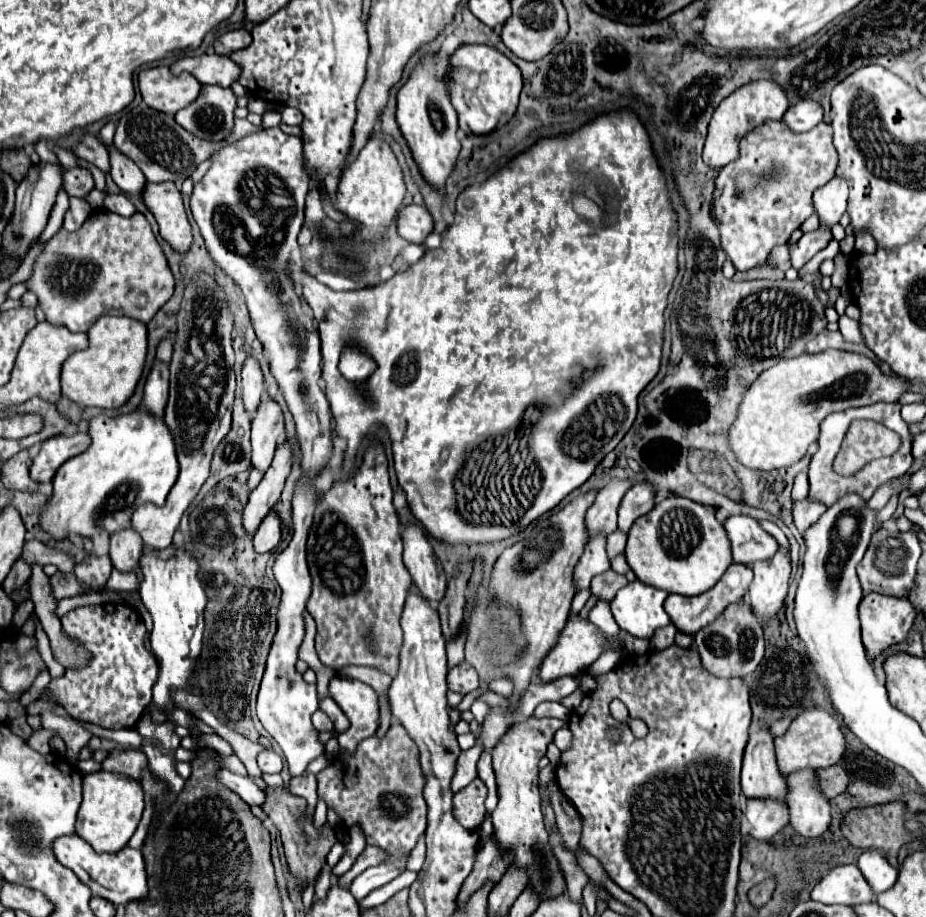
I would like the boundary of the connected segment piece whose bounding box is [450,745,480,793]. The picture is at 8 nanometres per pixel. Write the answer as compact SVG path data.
M474 745L472 749L468 751L462 751L460 757L458 757L458 769L456 769L456 775L452 779L452 791L456 793L460 787L468 785L468 781L472 781L476 775L476 763L478 763L478 757L480 757L480 747Z

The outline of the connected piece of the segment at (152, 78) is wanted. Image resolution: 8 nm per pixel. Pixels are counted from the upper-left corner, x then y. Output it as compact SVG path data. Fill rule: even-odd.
M166 65L142 69L138 85L144 103L162 113L178 113L198 97L202 87L190 73L176 77Z

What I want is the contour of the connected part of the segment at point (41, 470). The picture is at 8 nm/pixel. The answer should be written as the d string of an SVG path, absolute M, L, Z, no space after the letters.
M74 433L74 435L56 435L42 443L40 453L32 461L30 477L38 483L52 481L56 471L68 459L84 453L90 447L92 439L88 433Z

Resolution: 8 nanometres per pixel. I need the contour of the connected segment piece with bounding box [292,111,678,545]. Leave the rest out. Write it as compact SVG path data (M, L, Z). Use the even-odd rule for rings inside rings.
M622 111L622 113L602 115L602 117L598 117L596 121L588 123L588 125L584 125L580 131L576 131L576 133L572 133L572 135L566 135L566 137L552 137L552 139L542 139L542 141L536 143L532 149L528 149L526 153L522 153L522 155L518 155L514 161L510 161L510 163L508 163L498 175L492 175L488 181L484 181L484 183L480 183L480 185L472 185L472 187L464 189L464 191L458 195L458 199L456 199L454 223L442 233L442 243L440 243L440 247L434 249L434 251L426 251L424 257L422 257L416 265L408 267L408 269L402 271L402 273L396 273L392 279L388 279L388 281L384 281L384 283L378 283L378 285L372 285L372 287L364 287L364 289L356 289L356 291L332 291L330 287L318 283L314 277L310 277L306 271L298 271L298 267L296 267L294 261L292 261L292 275L294 275L294 281L302 285L302 295L304 295L304 299L308 301L308 305L310 305L310 309L312 309L316 321L318 321L318 331L320 331L320 339L322 339L322 361L324 361L324 367L322 367L322 379L326 381L326 397L328 397L328 401L330 401L330 409L332 409L332 415L334 415L334 421L336 421L336 435L342 437L342 439L346 439L346 443L348 443L348 447L346 447L346 451L344 451L344 471L346 471L348 475L354 471L356 453L358 453L358 447L360 447L360 443L362 443L362 437L366 437L376 425L382 425L382 427L388 431L390 441L392 441L392 453L394 453L394 461L396 461L396 475L398 475L398 483L400 483L402 491L406 493L408 507L410 507L412 515L416 517L418 525L424 527L424 531L426 531L430 537L434 537L434 539L438 539L438 541L442 541L442 543L448 543L448 545L470 545L470 543L494 543L494 541L504 541L504 539L508 539L508 537L518 535L518 533L524 531L532 521L536 521L540 515L544 515L544 513L550 511L550 509L554 509L554 507L556 507L556 505L558 505L568 493L572 493L572 491L578 489L582 483L586 483L586 479L594 473L594 469L596 469L598 463L606 457L606 453L610 453L610 451L622 441L622 437L628 433L628 429L632 427L634 417L636 417L636 409L638 409L638 395L640 395L640 391L642 391L642 389L654 379L654 375L658 373L658 367L660 367L660 355L662 355L662 331L664 331L664 317L662 317L662 313L664 313L664 309L666 309L666 297L668 297L668 291L672 289L672 283L674 283L674 277L676 277L676 271L678 271L676 253L678 253L678 239L676 239L676 213L674 213L674 209L670 207L668 191L666 191L666 181L664 181L664 177L662 177L660 169L658 169L658 163L656 163L656 159L654 159L654 153L652 153L652 147L650 147L650 139L648 139L648 133L646 133L646 129L642 127L642 123L638 121L638 117L636 117L634 113L630 113L630 111ZM584 153L586 153L586 157L602 157L602 165L610 167L610 177L614 177L614 185L616 185L618 195L620 195L620 207L618 207L616 221L614 221L612 225L608 225L608 227L602 227L602 229L594 229L594 227L590 227L590 223L584 221L584 219L580 219L578 213L572 209L574 179L576 179L576 177L572 175L570 169L576 169L576 167L578 167L578 165L576 165L576 157L584 157ZM350 345L360 347L360 349L362 349L366 355L370 355L370 357L376 361L376 365L378 365L378 369L376 369L376 371L368 377L368 381L362 383L362 385L354 385L354 383L350 383L350 381L344 379L344 377L340 375L340 371L338 371L338 359L340 359L340 355L344 353L344 347L350 347ZM536 405L540 405L542 411L540 411L538 421L530 425L530 431L532 431L532 433L528 435L528 451L532 453L532 459L536 461L536 465L538 465L538 469L540 469L540 475L542 475L542 489L540 489L540 493L536 493L536 501L532 501L532 499L534 499L532 493L522 493L522 491L518 493L518 491L512 491L512 489L504 489L502 479L494 473L492 453L494 453L494 449L498 447L498 443L502 441L502 437L506 437L508 433L512 433L512 431L516 431L516 429L522 427L522 421L524 421L524 413L526 413L526 409L528 409L528 407L536 407Z

